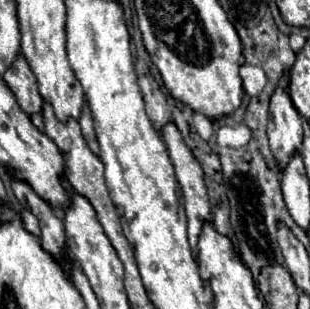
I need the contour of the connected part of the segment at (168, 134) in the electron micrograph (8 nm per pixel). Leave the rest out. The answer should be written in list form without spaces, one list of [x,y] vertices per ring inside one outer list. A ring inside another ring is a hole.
[[[175,124],[163,126],[163,142],[167,144],[177,182],[181,184],[183,190],[183,204],[185,204],[185,214],[187,214],[187,234],[189,234],[189,244],[193,248],[193,254],[197,258],[197,238],[205,222],[211,222],[211,208],[209,208],[209,198],[207,198],[207,188],[203,182],[203,170],[199,162],[193,158],[191,150],[183,142],[179,130]]]

